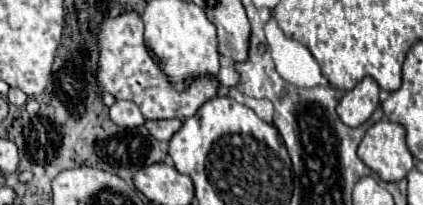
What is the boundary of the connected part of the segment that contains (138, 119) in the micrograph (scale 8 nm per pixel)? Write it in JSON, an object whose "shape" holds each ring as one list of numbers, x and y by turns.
{"shape":[[116,100,114,106,110,106,110,118,114,124,124,126,124,128,136,128,144,124,144,118,138,106,130,100]]}

